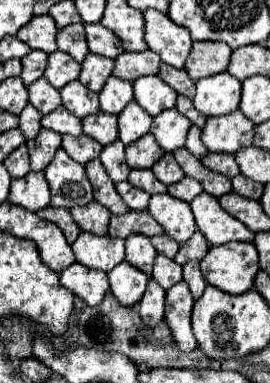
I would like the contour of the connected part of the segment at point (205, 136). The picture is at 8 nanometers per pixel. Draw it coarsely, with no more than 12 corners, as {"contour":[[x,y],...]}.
{"contour":[[239,110],[207,118],[209,152],[233,154],[253,144],[253,122]]}

